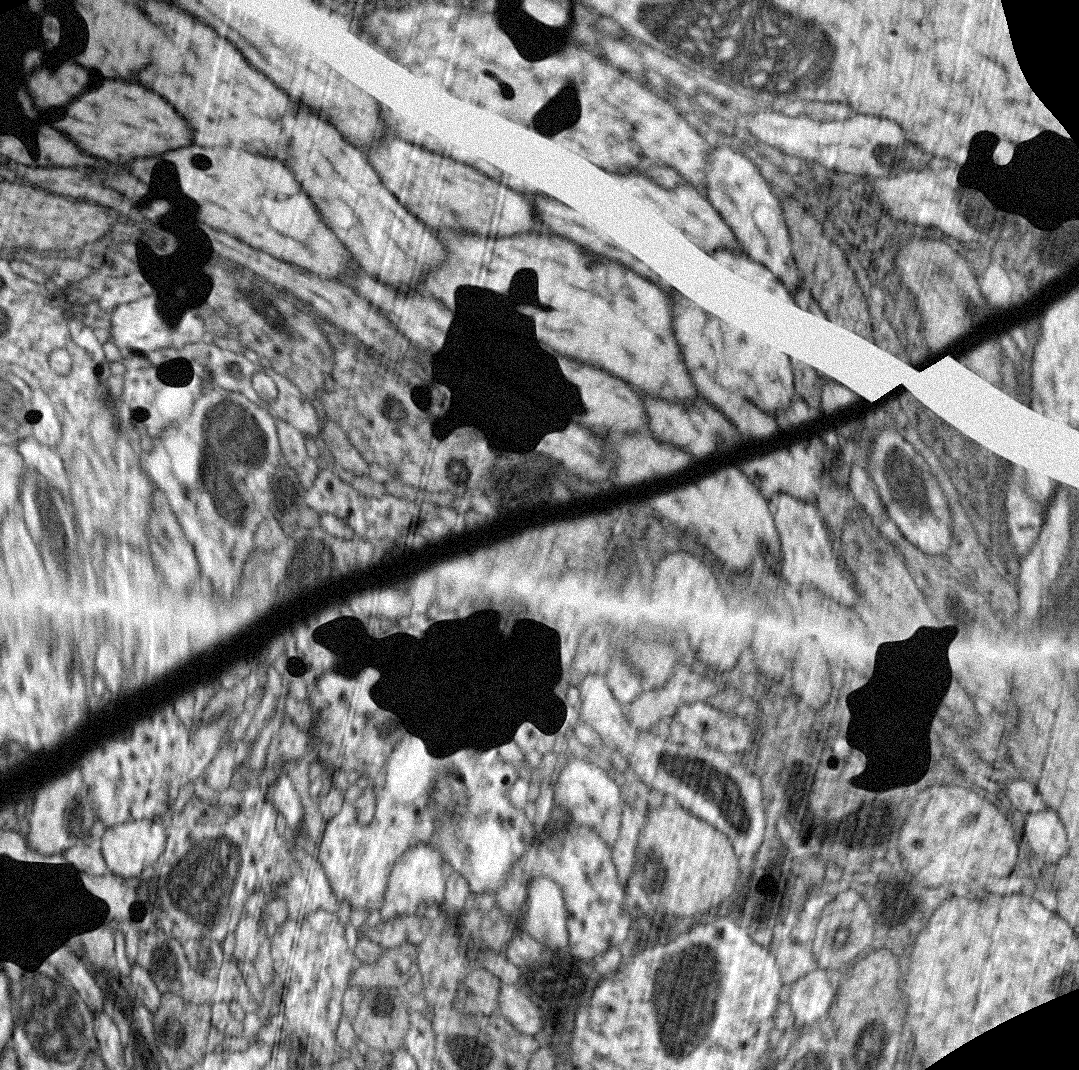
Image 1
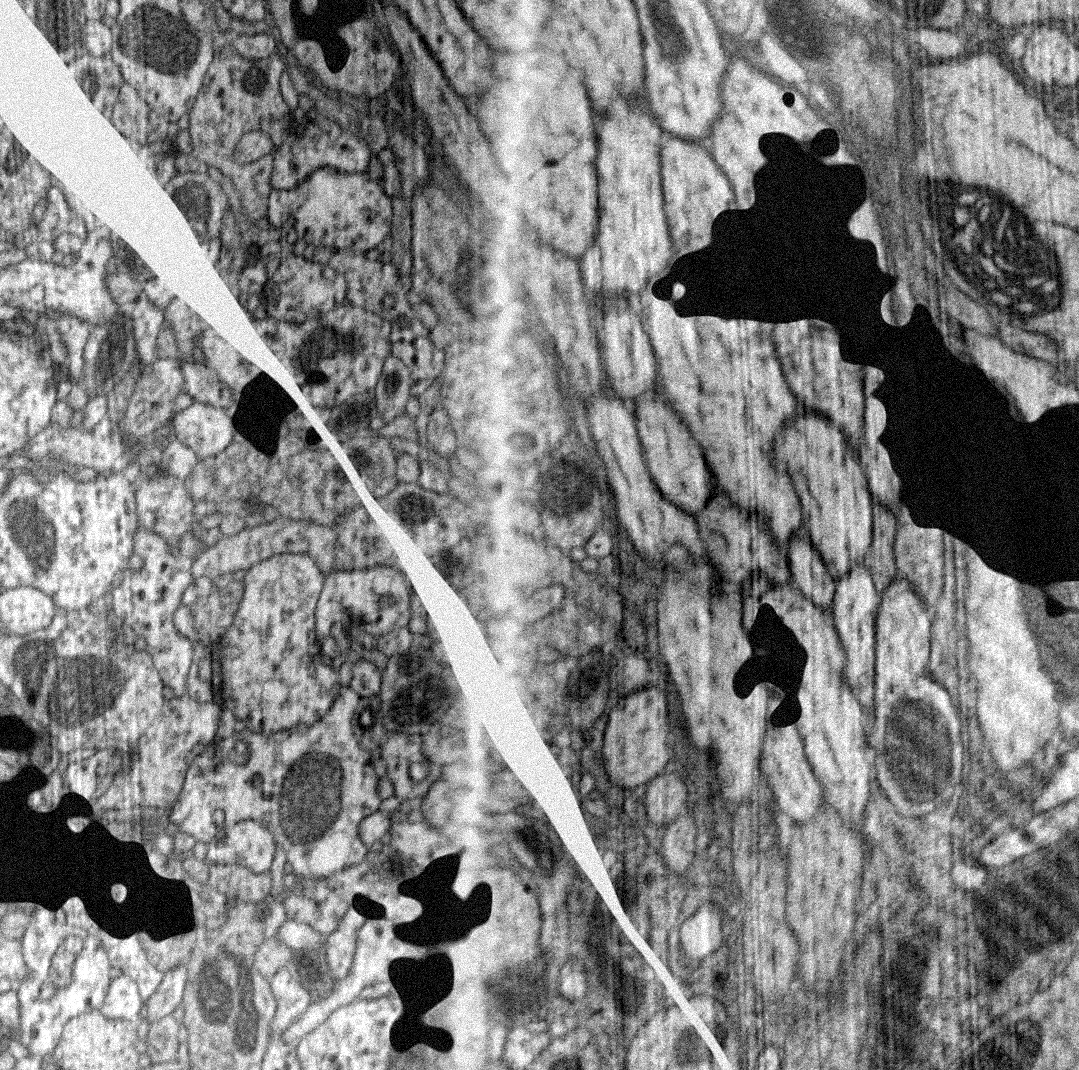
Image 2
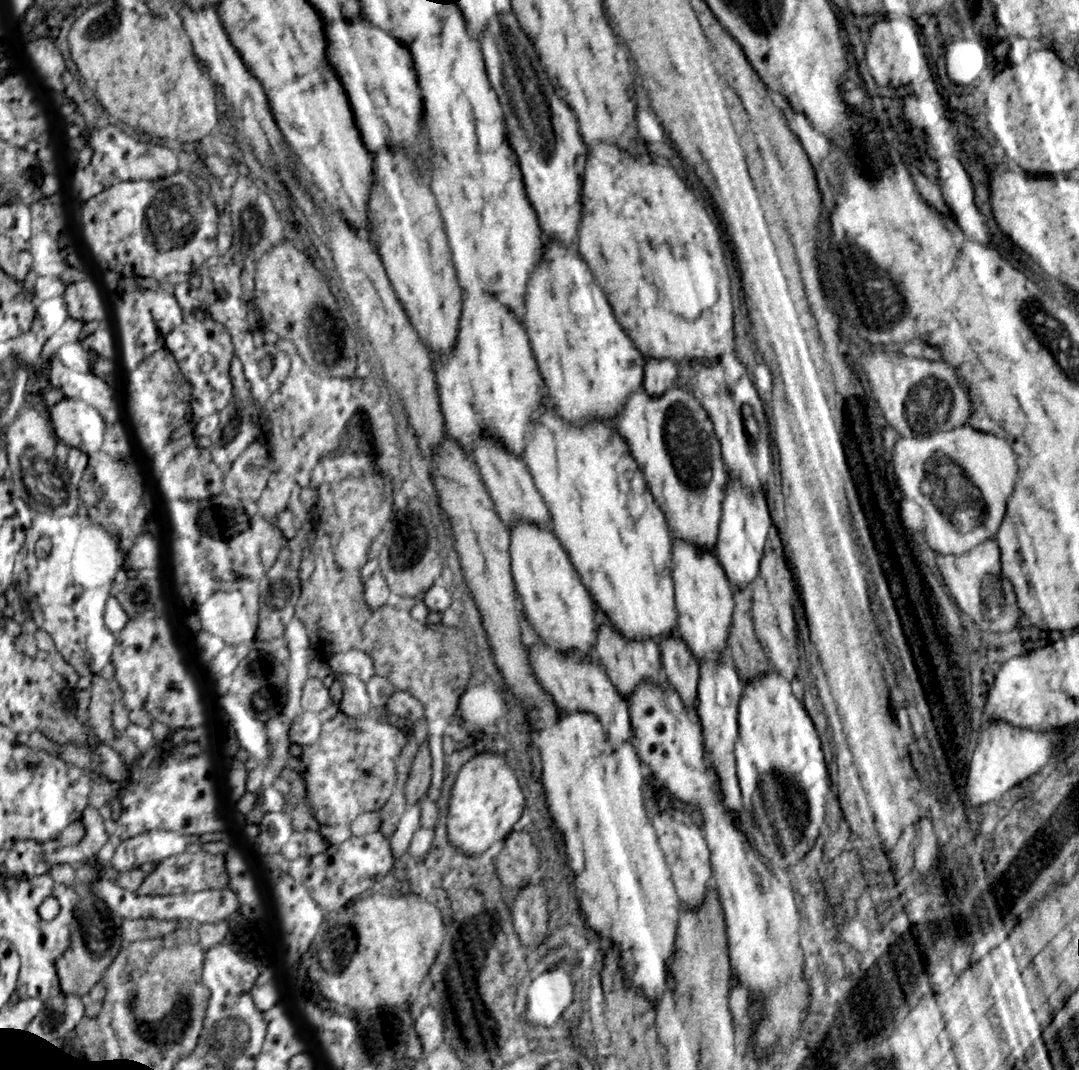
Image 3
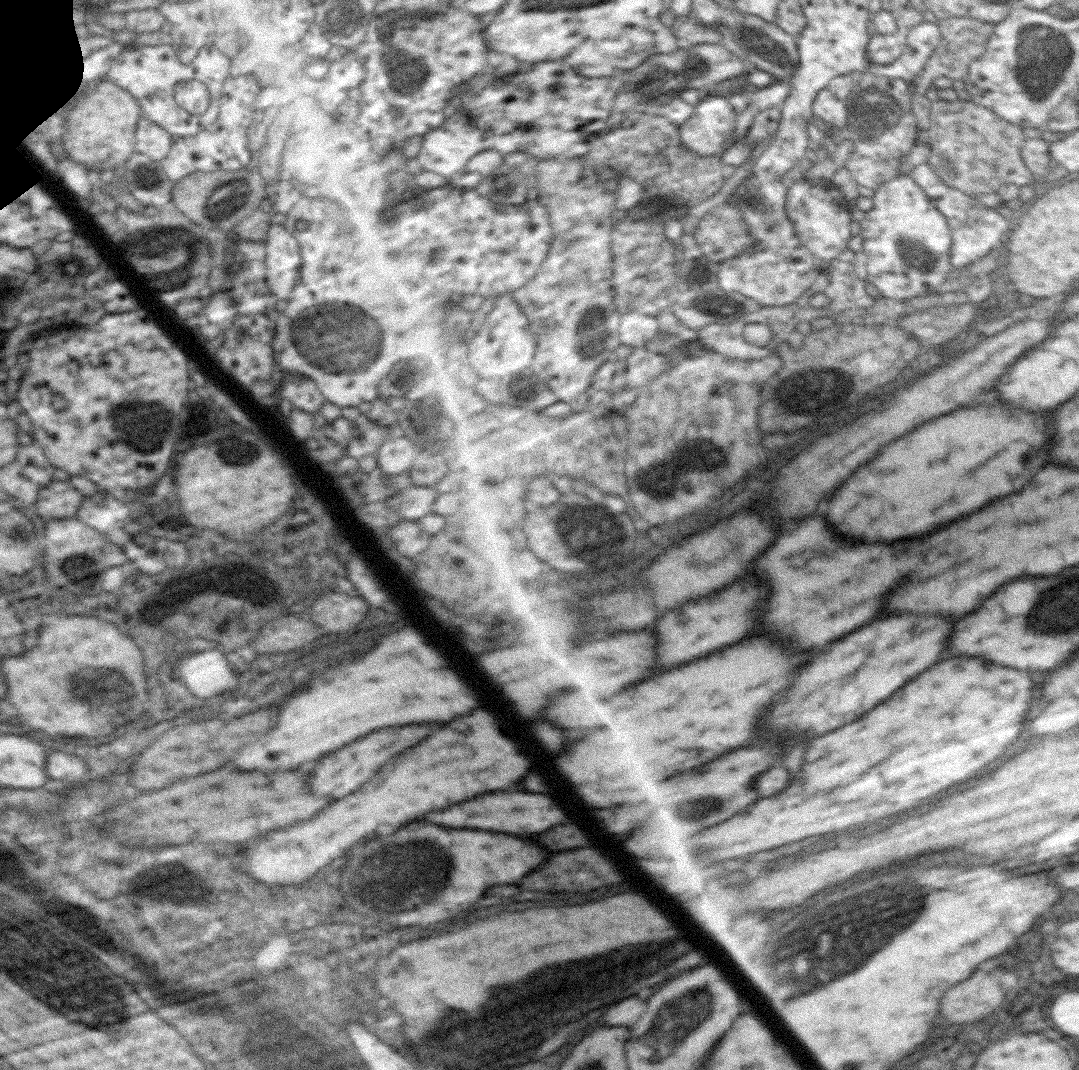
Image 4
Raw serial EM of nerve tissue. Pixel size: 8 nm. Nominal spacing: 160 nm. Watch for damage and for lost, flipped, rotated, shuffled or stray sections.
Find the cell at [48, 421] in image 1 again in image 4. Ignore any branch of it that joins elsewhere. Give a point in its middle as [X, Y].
[826, 106]

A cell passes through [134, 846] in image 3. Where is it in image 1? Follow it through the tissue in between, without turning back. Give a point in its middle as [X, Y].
[417, 880]

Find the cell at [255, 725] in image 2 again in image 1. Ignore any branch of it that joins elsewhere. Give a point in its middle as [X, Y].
[352, 714]

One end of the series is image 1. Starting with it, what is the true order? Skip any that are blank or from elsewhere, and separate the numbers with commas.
1, 2, 4, 3

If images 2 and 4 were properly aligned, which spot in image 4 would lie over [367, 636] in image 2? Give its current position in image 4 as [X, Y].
[474, 349]

